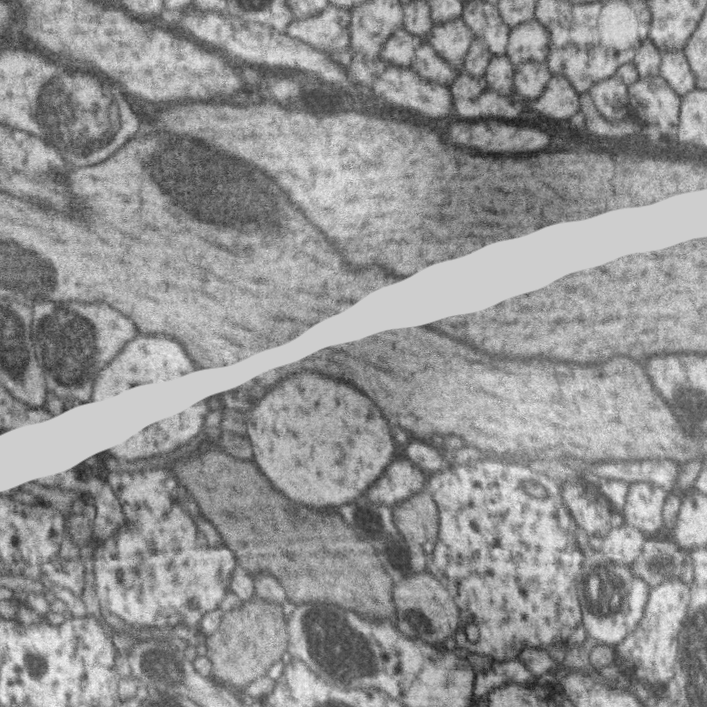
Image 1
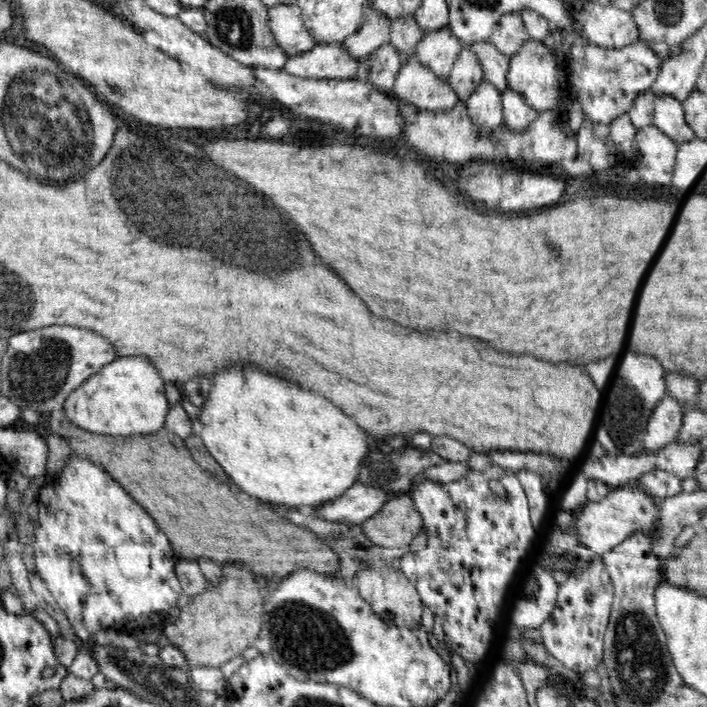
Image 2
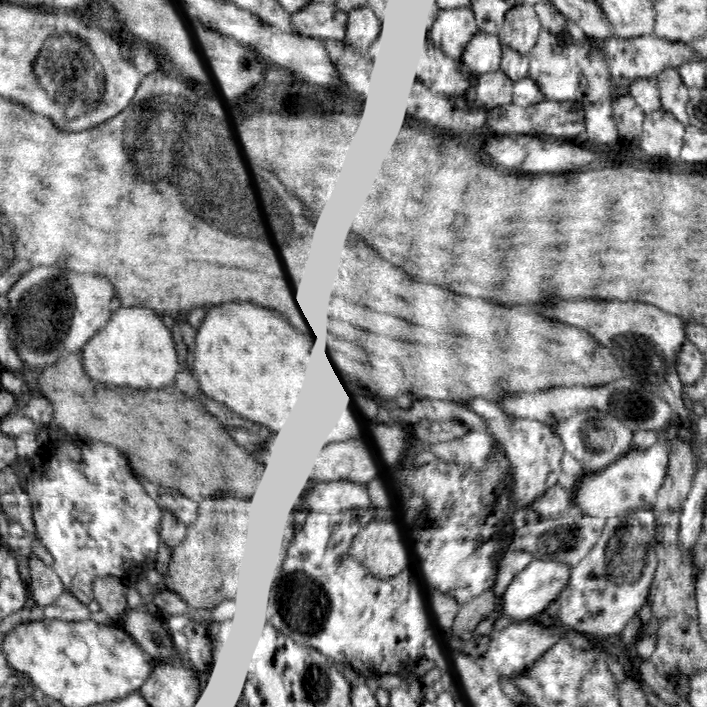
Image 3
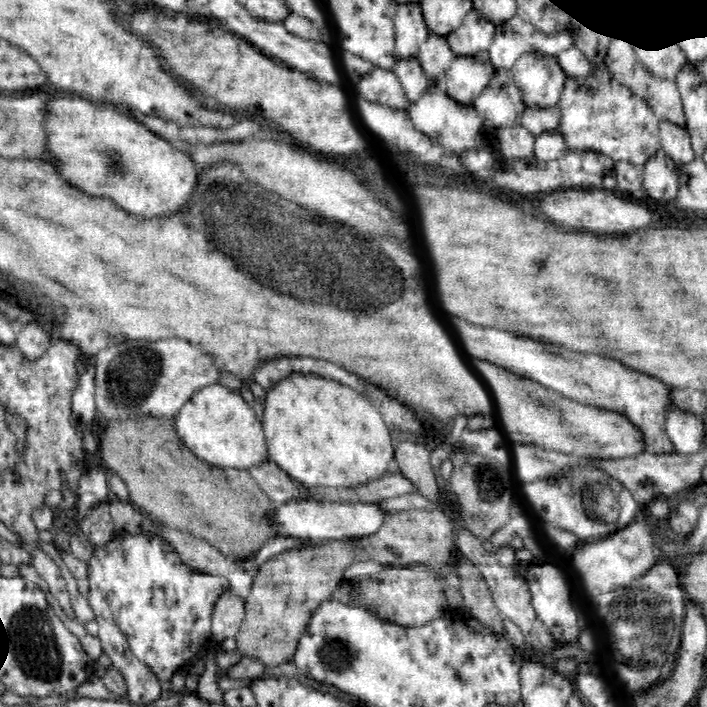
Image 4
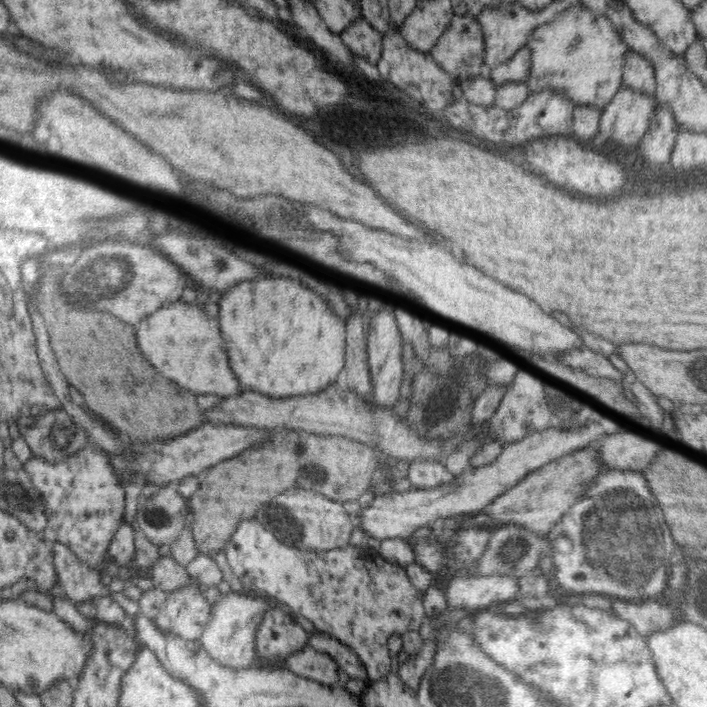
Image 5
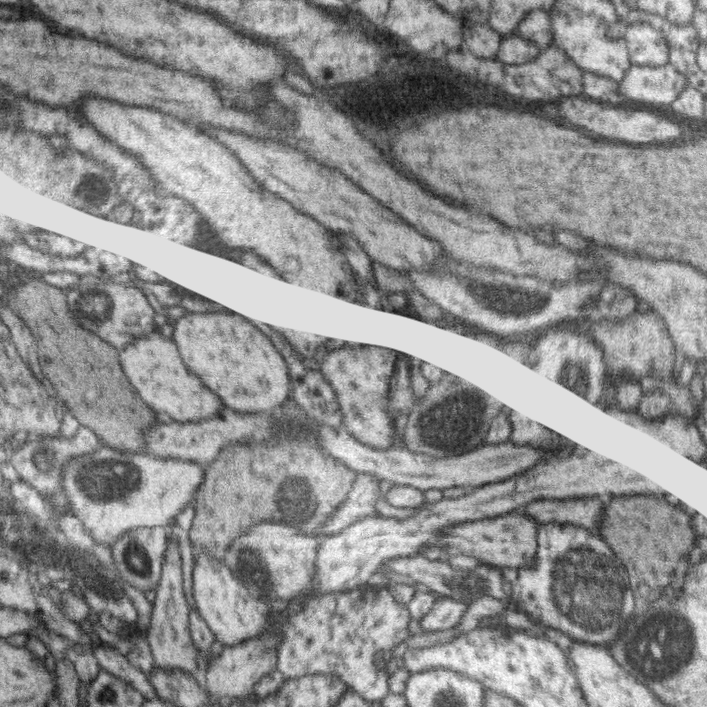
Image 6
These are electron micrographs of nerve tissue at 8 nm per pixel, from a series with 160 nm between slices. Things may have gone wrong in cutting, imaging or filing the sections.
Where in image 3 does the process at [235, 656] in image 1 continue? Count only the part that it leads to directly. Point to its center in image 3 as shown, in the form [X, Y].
[210, 567]

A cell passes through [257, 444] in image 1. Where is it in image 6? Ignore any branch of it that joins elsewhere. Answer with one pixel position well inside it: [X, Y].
[232, 358]

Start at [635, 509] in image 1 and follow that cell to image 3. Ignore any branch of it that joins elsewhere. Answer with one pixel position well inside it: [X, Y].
[597, 438]

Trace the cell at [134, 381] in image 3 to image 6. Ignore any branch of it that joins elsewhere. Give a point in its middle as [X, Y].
[155, 367]

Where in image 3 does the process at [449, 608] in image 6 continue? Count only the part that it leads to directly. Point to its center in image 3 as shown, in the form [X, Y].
[539, 585]

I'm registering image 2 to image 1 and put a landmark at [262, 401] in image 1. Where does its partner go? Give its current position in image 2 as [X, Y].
[218, 414]

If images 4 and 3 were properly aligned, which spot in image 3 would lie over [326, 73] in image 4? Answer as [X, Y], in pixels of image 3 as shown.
[236, 25]

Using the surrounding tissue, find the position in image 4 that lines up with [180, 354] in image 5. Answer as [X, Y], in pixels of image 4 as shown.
[224, 435]

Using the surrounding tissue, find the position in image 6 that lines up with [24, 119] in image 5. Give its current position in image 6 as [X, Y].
[32, 87]

